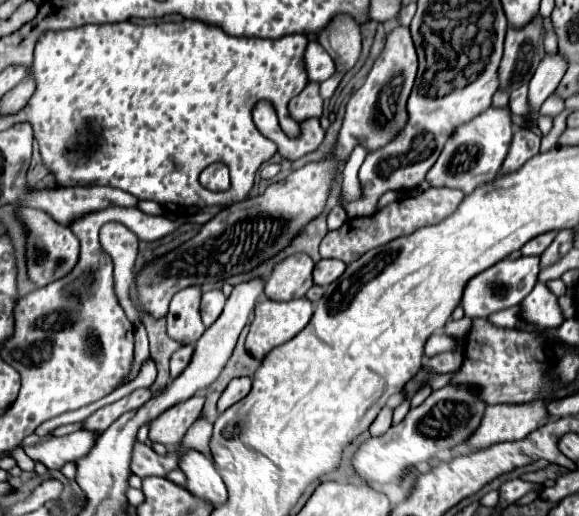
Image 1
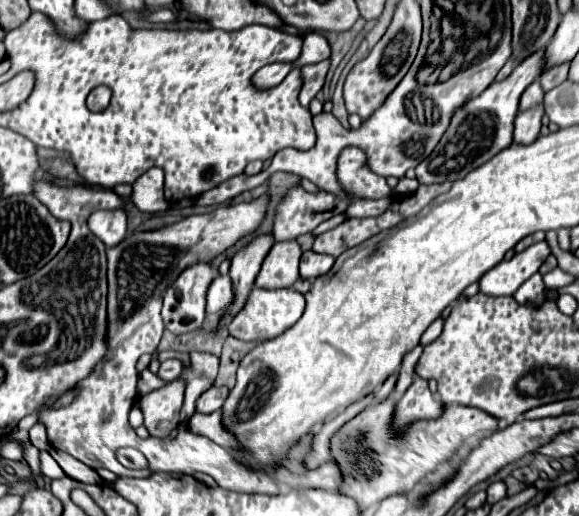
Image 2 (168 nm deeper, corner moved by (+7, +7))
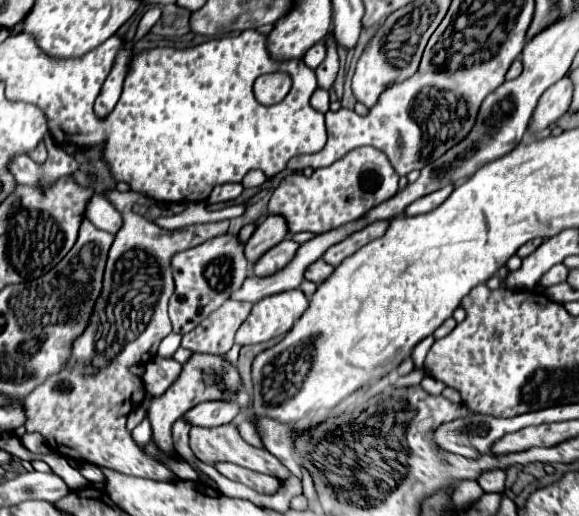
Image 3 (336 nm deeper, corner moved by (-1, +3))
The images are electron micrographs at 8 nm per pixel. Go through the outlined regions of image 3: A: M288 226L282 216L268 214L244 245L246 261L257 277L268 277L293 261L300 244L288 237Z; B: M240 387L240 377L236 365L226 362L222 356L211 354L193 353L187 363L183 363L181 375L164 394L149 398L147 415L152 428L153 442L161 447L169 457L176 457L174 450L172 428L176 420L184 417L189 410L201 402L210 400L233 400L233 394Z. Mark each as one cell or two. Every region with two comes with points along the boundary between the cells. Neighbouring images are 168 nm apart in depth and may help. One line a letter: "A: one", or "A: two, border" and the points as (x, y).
A: two, border (287, 236), (273, 245), (254, 264), (252, 269)
B: one

